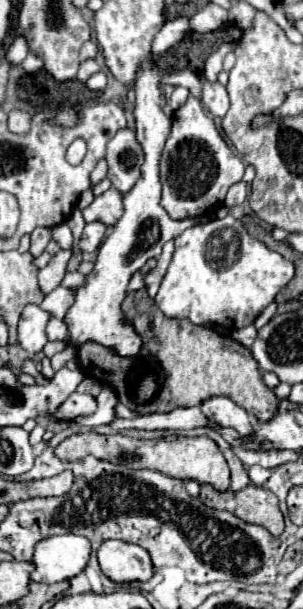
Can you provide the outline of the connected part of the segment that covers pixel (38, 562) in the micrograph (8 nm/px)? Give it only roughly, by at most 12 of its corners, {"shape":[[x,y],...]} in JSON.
{"shape":[[81,535],[35,545],[31,581],[59,583],[79,575],[91,553]]}

